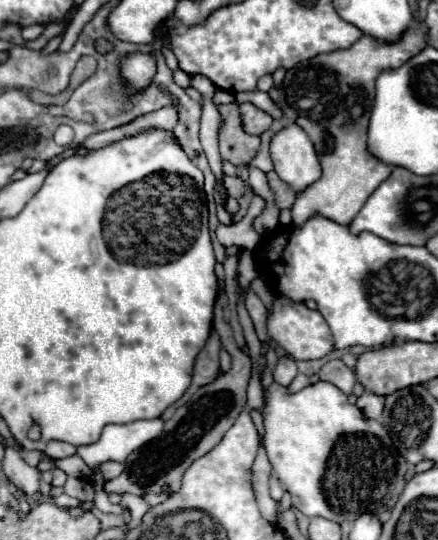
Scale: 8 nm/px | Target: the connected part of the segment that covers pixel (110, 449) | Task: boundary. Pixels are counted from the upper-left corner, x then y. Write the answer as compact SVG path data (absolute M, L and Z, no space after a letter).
M137 420L131 424L109 424L101 438L95 444L79 446L77 454L85 460L89 468L115 460L125 462L135 448L141 448L143 444L151 442L155 436L163 432L163 420Z

